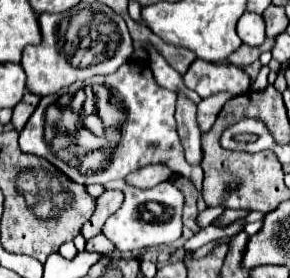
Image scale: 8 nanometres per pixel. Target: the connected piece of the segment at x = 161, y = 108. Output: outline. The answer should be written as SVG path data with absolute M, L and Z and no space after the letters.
M142 61L124 63L116 73L106 77L106 85L112 85L120 93L120 97L126 105L126 123L122 125L122 139L116 145L116 151L112 153L110 167L106 171L106 175L110 175L110 181L124 179L128 173L132 173L140 167L146 167L152 163L162 163L162 165L170 167L172 173L182 175L192 181L192 185L198 191L198 209L204 211L208 205L202 197L202 179L204 179L202 167L190 165L184 159L184 151L182 151L182 145L180 145L180 139L176 133L176 121L174 121L176 93L158 87L152 77L150 67Z

